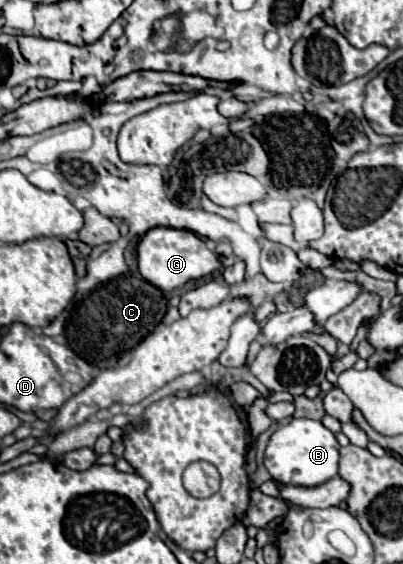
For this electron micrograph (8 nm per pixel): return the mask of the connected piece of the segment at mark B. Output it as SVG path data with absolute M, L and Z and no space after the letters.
M291 419L277 429L265 449L265 467L275 481L293 487L317 487L333 479L339 469L339 443L335 435L313 419Z

